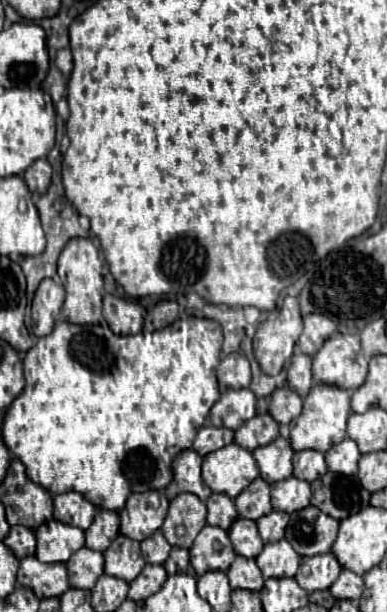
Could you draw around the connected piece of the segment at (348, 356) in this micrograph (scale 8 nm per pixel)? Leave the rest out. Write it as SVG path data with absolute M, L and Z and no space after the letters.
M351 333L331 335L331 339L327 339L327 343L313 357L313 379L317 383L337 385L337 387L343 387L347 391L359 389L367 379L367 357L361 351L359 337L351 335Z

